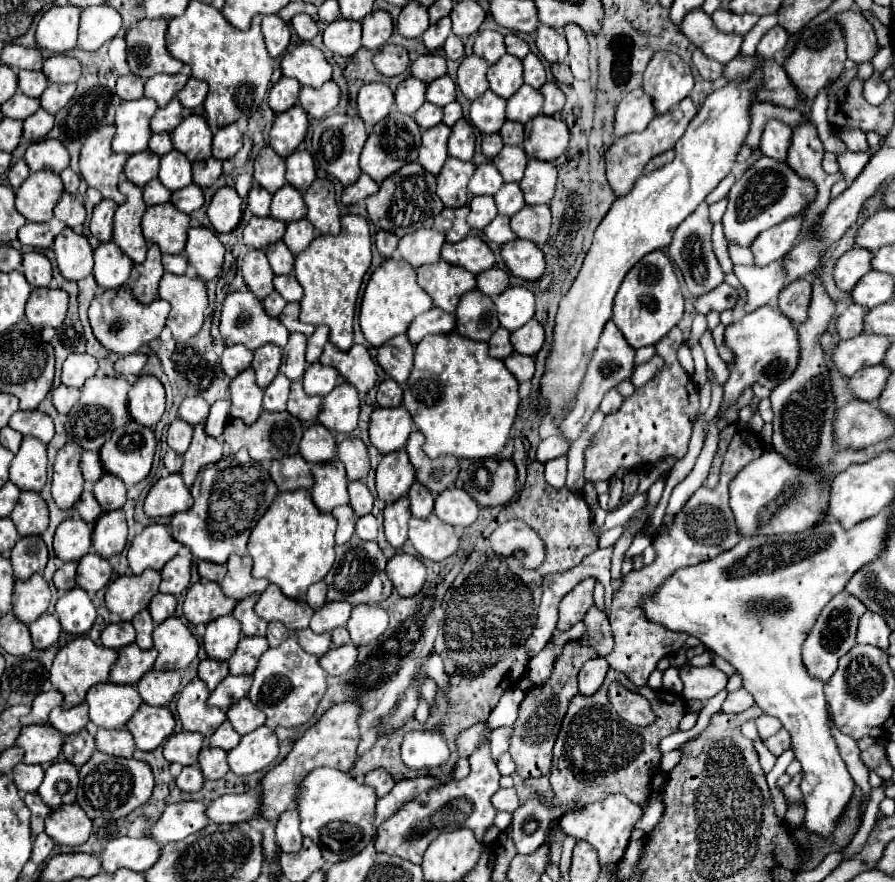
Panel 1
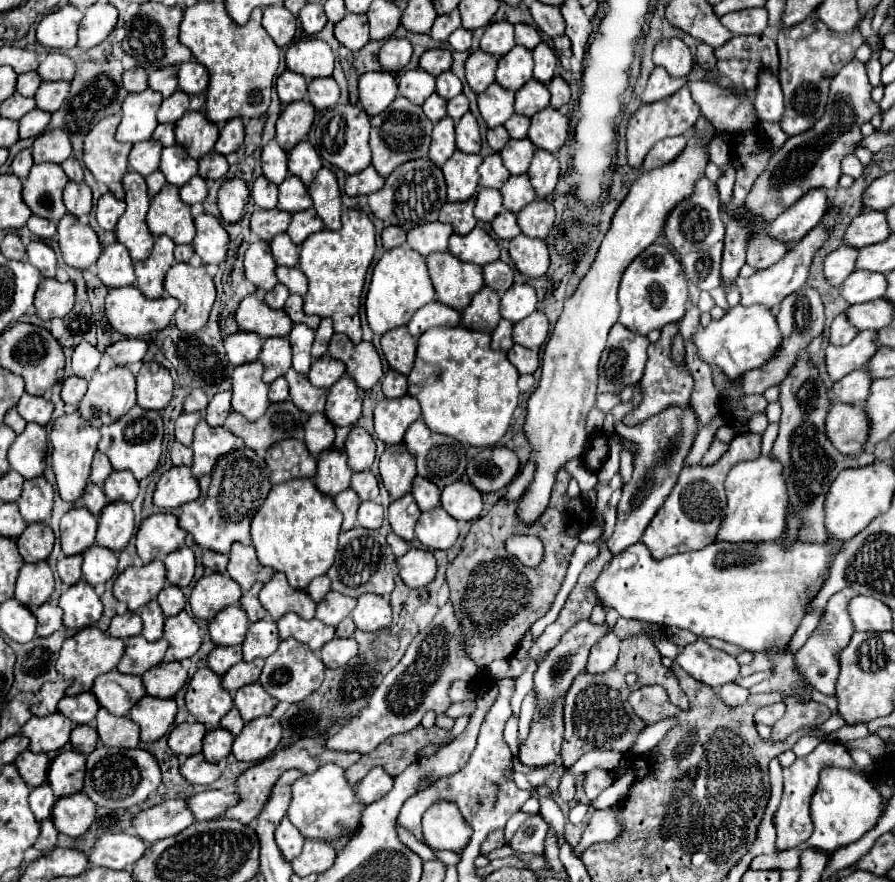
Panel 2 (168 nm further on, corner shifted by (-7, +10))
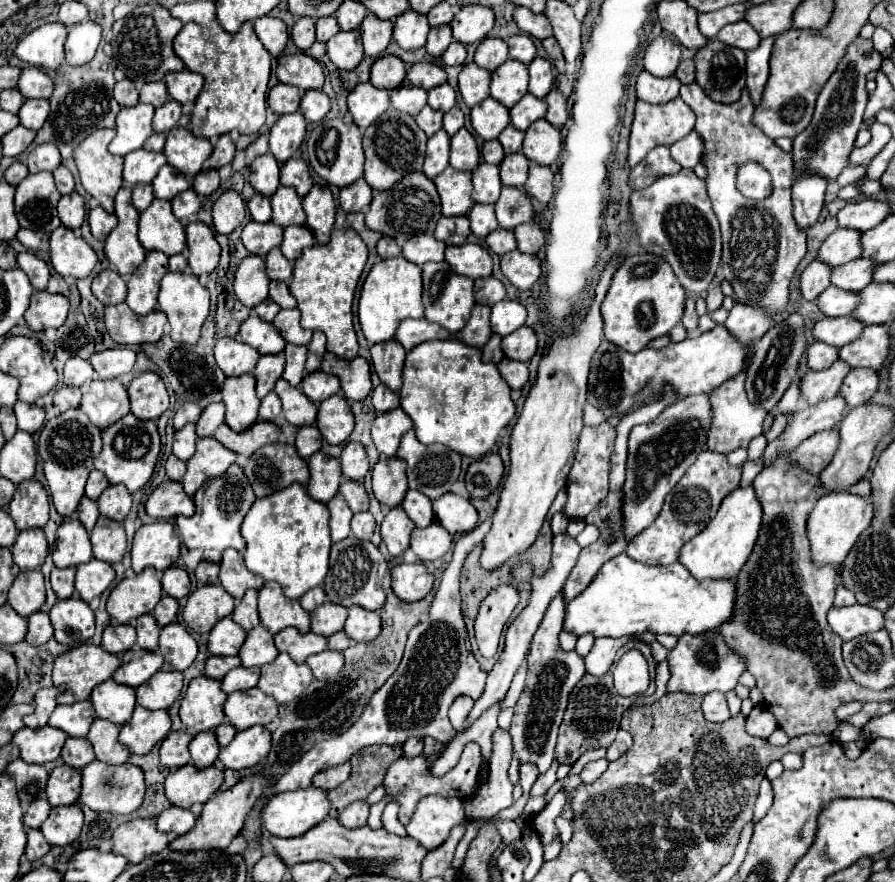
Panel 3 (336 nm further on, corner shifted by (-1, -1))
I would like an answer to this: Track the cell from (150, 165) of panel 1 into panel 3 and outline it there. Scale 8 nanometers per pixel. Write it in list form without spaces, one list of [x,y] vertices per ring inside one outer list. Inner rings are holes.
[[[136,149],[124,157],[124,179],[130,185],[152,183],[158,169],[166,163],[164,153],[152,153],[146,149]]]

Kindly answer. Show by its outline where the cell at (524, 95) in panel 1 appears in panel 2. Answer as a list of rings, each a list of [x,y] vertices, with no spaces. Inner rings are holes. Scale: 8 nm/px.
[[[538,80],[526,82],[518,92],[516,92],[516,114],[522,116],[534,116],[536,112],[544,110],[550,104],[550,92],[544,84]]]

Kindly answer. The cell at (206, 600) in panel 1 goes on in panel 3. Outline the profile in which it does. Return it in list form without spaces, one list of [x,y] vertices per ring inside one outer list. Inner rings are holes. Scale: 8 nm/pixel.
[[[204,585],[196,589],[182,611],[186,625],[196,633],[208,633],[220,619],[228,617],[234,609],[234,599],[222,585]]]

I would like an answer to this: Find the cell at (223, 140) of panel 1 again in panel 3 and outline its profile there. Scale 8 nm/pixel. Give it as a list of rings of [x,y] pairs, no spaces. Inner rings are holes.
[[[222,135],[216,143],[216,147],[214,147],[214,153],[208,159],[208,165],[214,167],[214,169],[218,169],[222,165],[228,165],[234,157],[234,151],[236,151],[236,147],[234,147],[230,135]]]

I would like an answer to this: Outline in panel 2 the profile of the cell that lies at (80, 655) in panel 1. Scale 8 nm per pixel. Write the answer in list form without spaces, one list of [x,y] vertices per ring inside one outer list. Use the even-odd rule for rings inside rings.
[[[92,626],[92,628],[84,628],[84,630],[76,632],[74,636],[70,636],[62,644],[60,658],[56,662],[56,670],[58,670],[58,674],[64,680],[70,680],[72,686],[78,686],[78,688],[68,688],[70,694],[88,692],[92,688],[94,680],[100,674],[106,674],[106,672],[110,672],[110,670],[116,668],[116,664],[122,658],[122,654],[124,654],[124,642],[122,640],[112,638],[112,636],[104,634],[104,632],[100,632],[96,626]]]

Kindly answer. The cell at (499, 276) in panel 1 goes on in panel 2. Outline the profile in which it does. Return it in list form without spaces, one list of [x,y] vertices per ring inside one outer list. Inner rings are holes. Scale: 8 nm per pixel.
[[[502,260],[484,266],[484,284],[496,292],[504,292],[512,286],[512,268]]]

